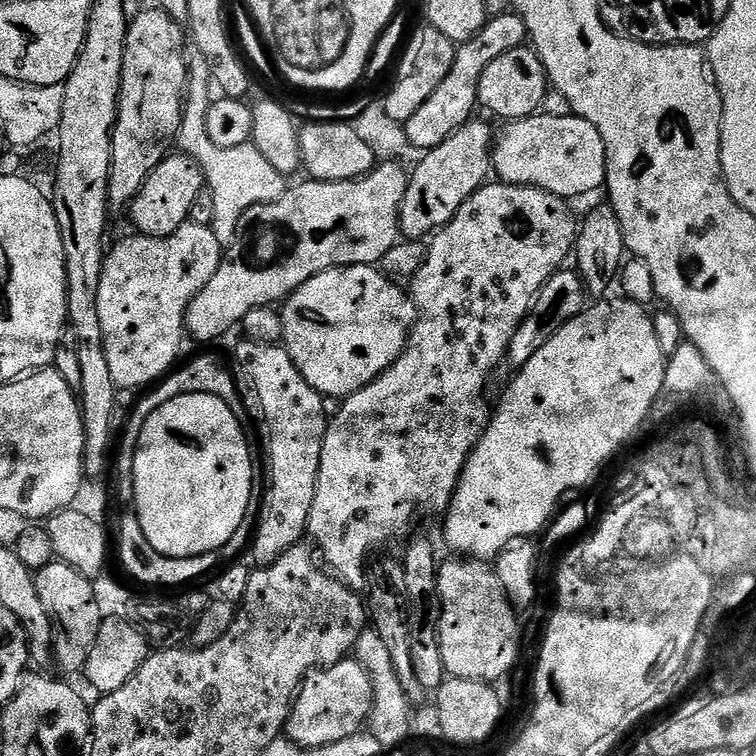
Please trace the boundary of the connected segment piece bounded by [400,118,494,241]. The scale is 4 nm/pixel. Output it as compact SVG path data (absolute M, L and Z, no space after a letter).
M473 118L462 125L442 146L434 146L411 169L406 198L400 207L400 234L405 240L423 241L444 228L473 194L484 187L493 171L494 130L484 120Z

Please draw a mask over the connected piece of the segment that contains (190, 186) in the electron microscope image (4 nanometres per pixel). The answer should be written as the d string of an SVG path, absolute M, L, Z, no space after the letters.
M183 154L168 155L150 174L150 178L146 178L142 190L138 190L131 202L132 224L136 227L133 229L139 235L150 238L166 238L174 234L174 230L189 223L190 210L204 187L204 172L198 161Z

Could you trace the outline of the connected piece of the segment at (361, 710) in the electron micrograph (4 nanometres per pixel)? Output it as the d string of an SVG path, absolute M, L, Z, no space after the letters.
M345 658L328 668L317 668L304 680L286 725L287 739L303 748L321 748L365 727L372 709L372 687L366 670L355 658Z

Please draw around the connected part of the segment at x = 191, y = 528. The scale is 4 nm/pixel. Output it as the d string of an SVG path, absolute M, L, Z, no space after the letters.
M187 392L178 398L170 398L166 406L158 406L150 418L142 426L142 434L136 447L134 458L134 498L136 499L134 511L138 522L142 526L142 534L146 534L146 542L158 550L158 554L170 558L190 558L191 556L208 556L219 548L224 548L236 536L236 531L244 524L248 516L248 507L254 503L252 495L252 459L248 449L248 439L244 433L244 427L238 422L236 412L222 398L218 398L212 392Z

